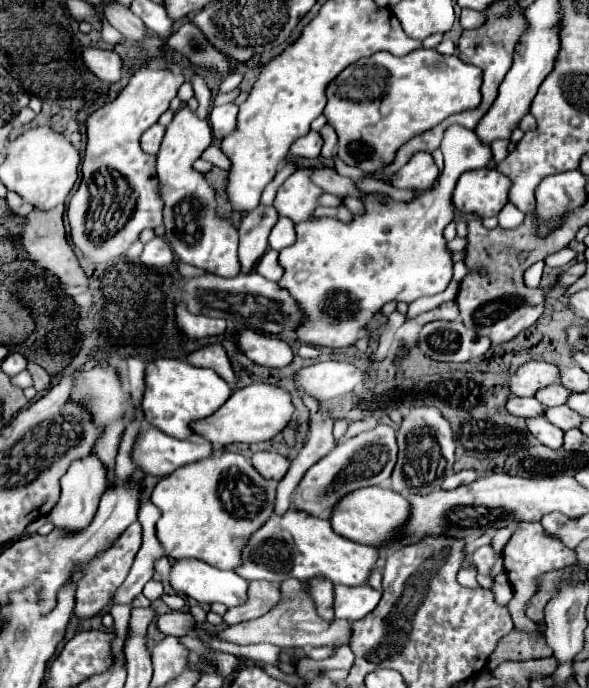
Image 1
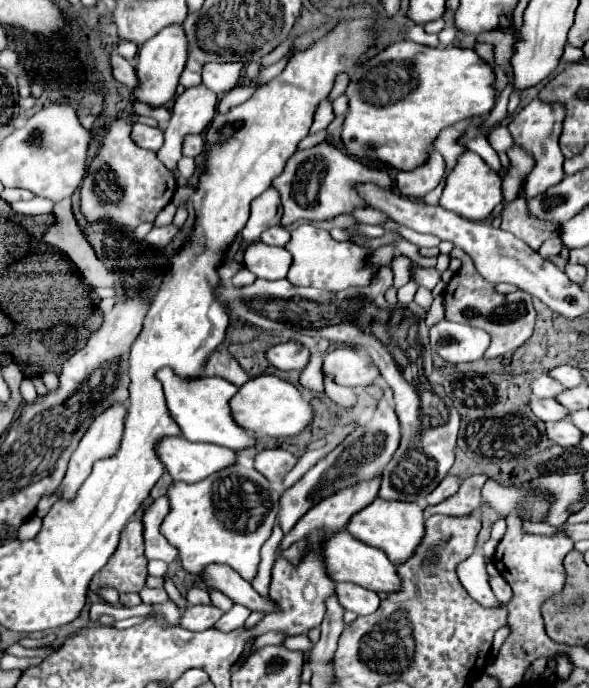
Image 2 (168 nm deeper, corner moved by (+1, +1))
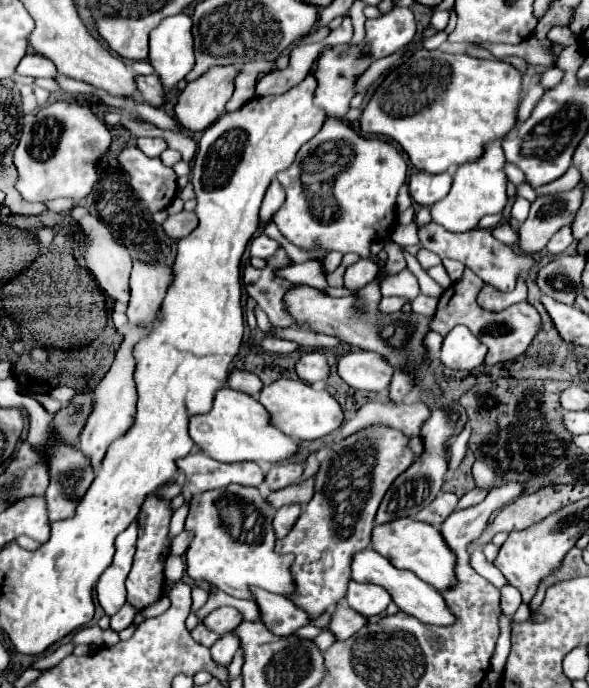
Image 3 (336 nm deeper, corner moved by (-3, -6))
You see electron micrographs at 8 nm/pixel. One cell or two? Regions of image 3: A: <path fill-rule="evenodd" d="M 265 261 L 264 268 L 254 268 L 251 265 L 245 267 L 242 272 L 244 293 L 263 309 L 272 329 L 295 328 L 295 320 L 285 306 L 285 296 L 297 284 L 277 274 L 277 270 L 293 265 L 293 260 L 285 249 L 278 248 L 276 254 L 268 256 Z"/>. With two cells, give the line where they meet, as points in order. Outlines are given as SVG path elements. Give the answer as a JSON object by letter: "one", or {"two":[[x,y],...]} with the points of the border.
{"A":"one"}

